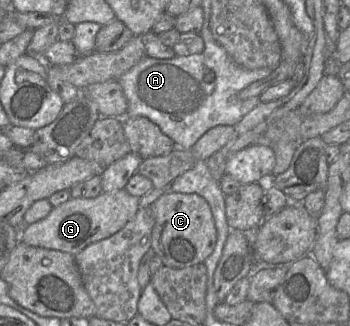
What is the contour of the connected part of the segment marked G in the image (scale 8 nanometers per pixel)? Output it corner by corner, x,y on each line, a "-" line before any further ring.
125,189
102,192
95,198
70,198
42,220
29,224
20,234
19,241
34,247
59,250
76,255
85,247
108,238
122,229
140,208
140,198

